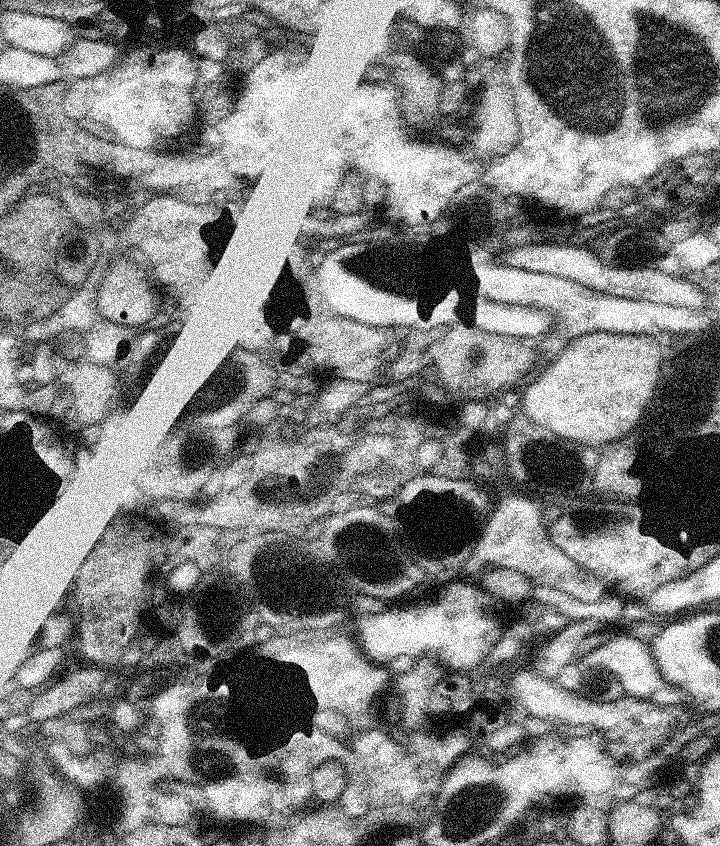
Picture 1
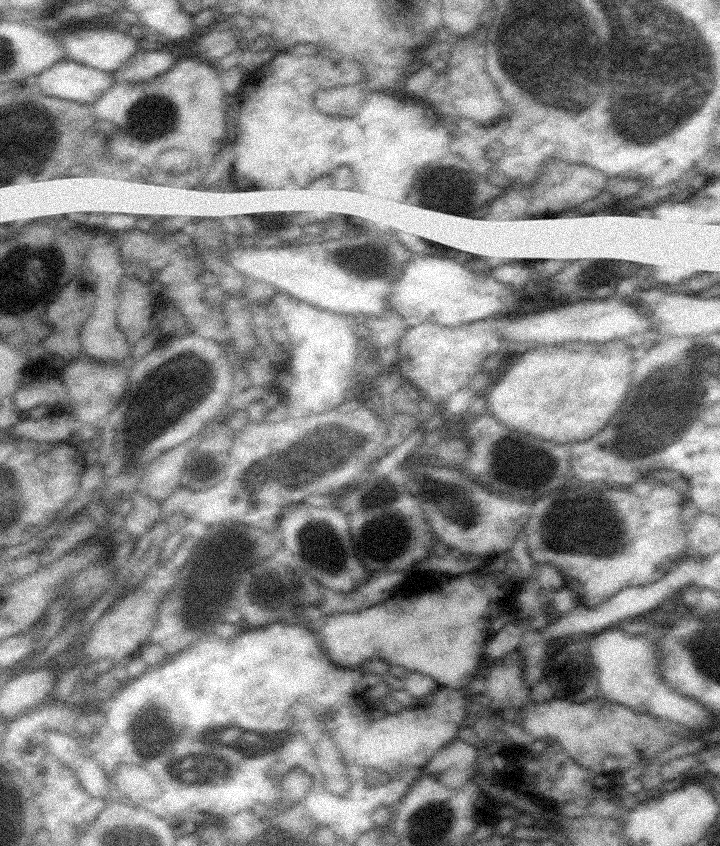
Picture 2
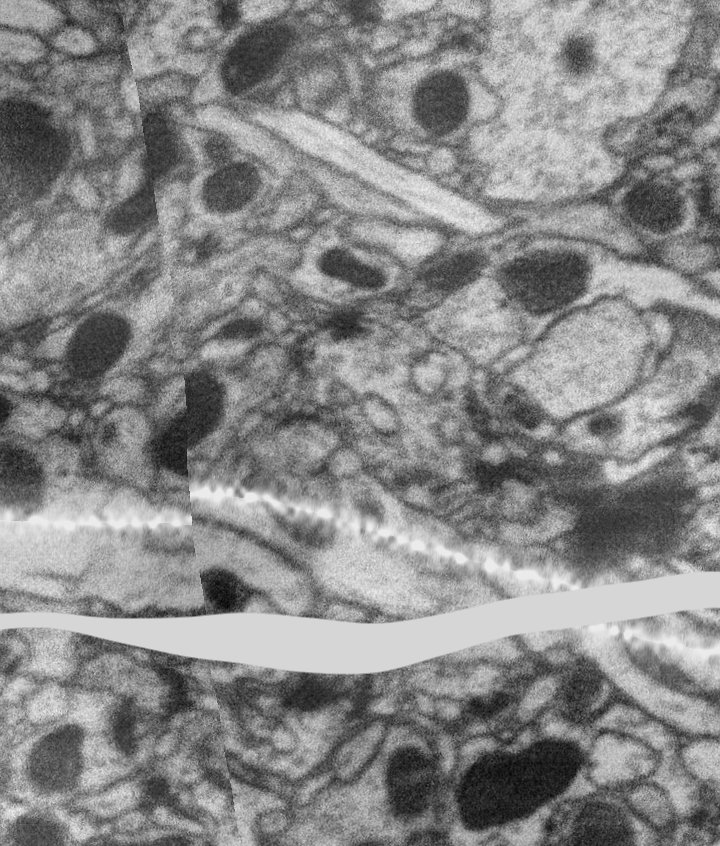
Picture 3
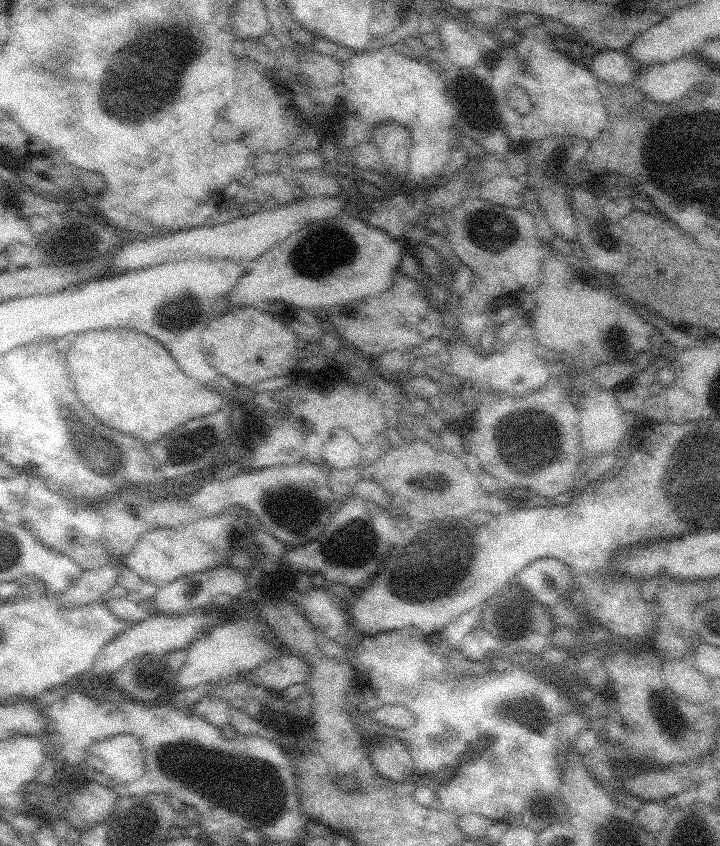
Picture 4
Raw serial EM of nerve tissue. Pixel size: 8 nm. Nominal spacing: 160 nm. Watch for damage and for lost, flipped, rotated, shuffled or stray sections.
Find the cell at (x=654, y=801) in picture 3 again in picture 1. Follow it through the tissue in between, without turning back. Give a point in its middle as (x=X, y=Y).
(x=635, y=829)

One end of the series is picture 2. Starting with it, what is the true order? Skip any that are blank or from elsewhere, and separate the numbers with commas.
2, 1, 4, 3

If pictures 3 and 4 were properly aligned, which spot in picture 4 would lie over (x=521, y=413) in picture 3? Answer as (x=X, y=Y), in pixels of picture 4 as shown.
(x=184, y=442)

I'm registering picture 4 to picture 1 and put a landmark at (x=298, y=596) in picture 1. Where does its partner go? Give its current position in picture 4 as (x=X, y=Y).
(x=437, y=587)

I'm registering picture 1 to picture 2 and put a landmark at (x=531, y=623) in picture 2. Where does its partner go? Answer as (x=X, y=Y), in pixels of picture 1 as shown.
(x=561, y=624)

